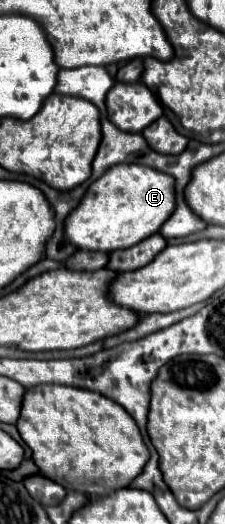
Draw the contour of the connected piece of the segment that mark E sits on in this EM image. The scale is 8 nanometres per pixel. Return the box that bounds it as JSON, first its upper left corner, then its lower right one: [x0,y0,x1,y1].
[65,163,175,253]

